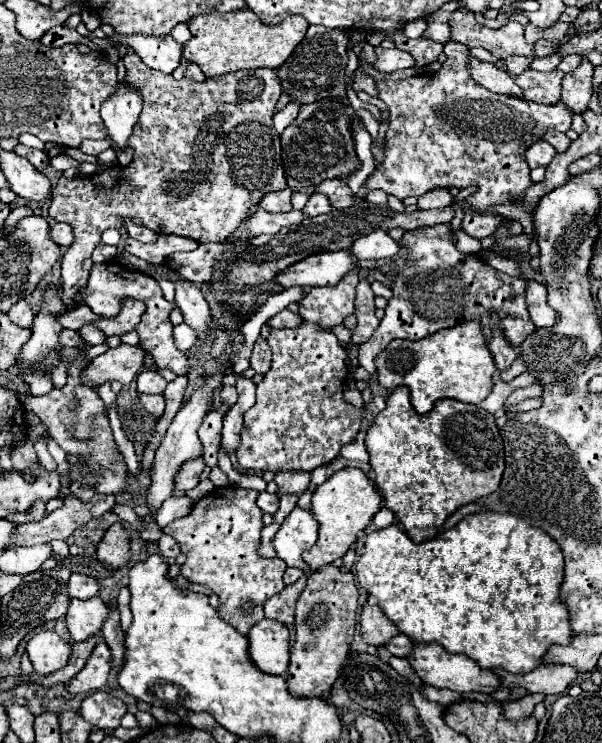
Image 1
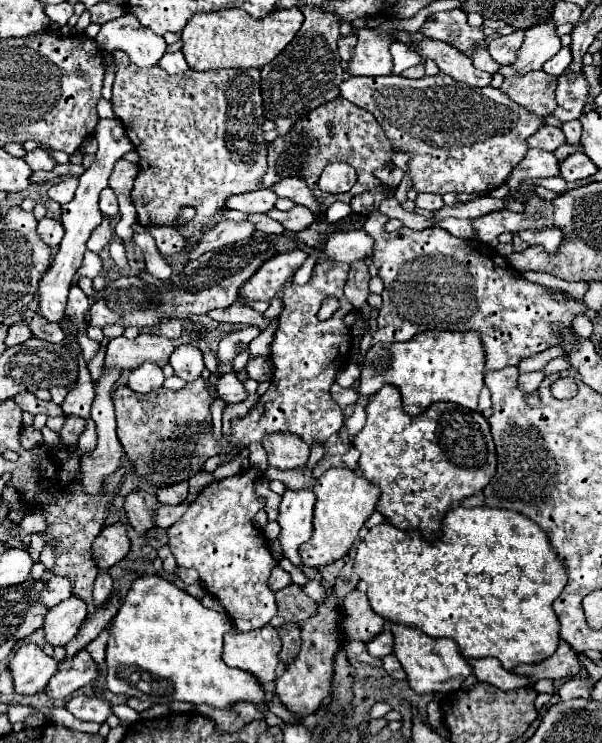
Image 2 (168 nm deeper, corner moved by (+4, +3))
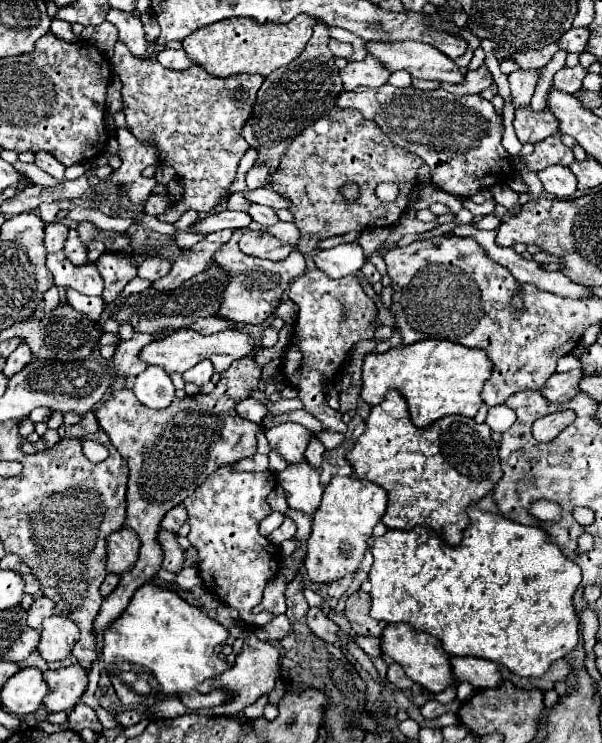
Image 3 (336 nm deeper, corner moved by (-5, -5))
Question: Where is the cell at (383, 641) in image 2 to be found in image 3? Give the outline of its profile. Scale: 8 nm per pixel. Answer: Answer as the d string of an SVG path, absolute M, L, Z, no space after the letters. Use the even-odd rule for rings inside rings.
M355 637L357 645L369 655L369 657L383 657L381 653L381 641L377 637Z

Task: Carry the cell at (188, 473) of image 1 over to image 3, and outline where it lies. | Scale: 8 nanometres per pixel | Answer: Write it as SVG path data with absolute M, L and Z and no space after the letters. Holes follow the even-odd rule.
M181 503L181 505L173 507L173 509L163 517L161 527L167 529L167 531L171 531L171 533L177 533L179 527L185 523L185 519L187 519L187 509L185 509L185 505Z

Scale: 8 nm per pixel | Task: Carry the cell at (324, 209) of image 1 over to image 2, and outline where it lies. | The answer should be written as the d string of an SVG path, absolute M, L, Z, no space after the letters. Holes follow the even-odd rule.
M294 205L290 211L280 211L280 209L274 207L274 209L268 211L268 217L280 221L288 231L294 231L294 233L308 229L312 225L312 221L314 221L312 211L302 207L302 205Z

